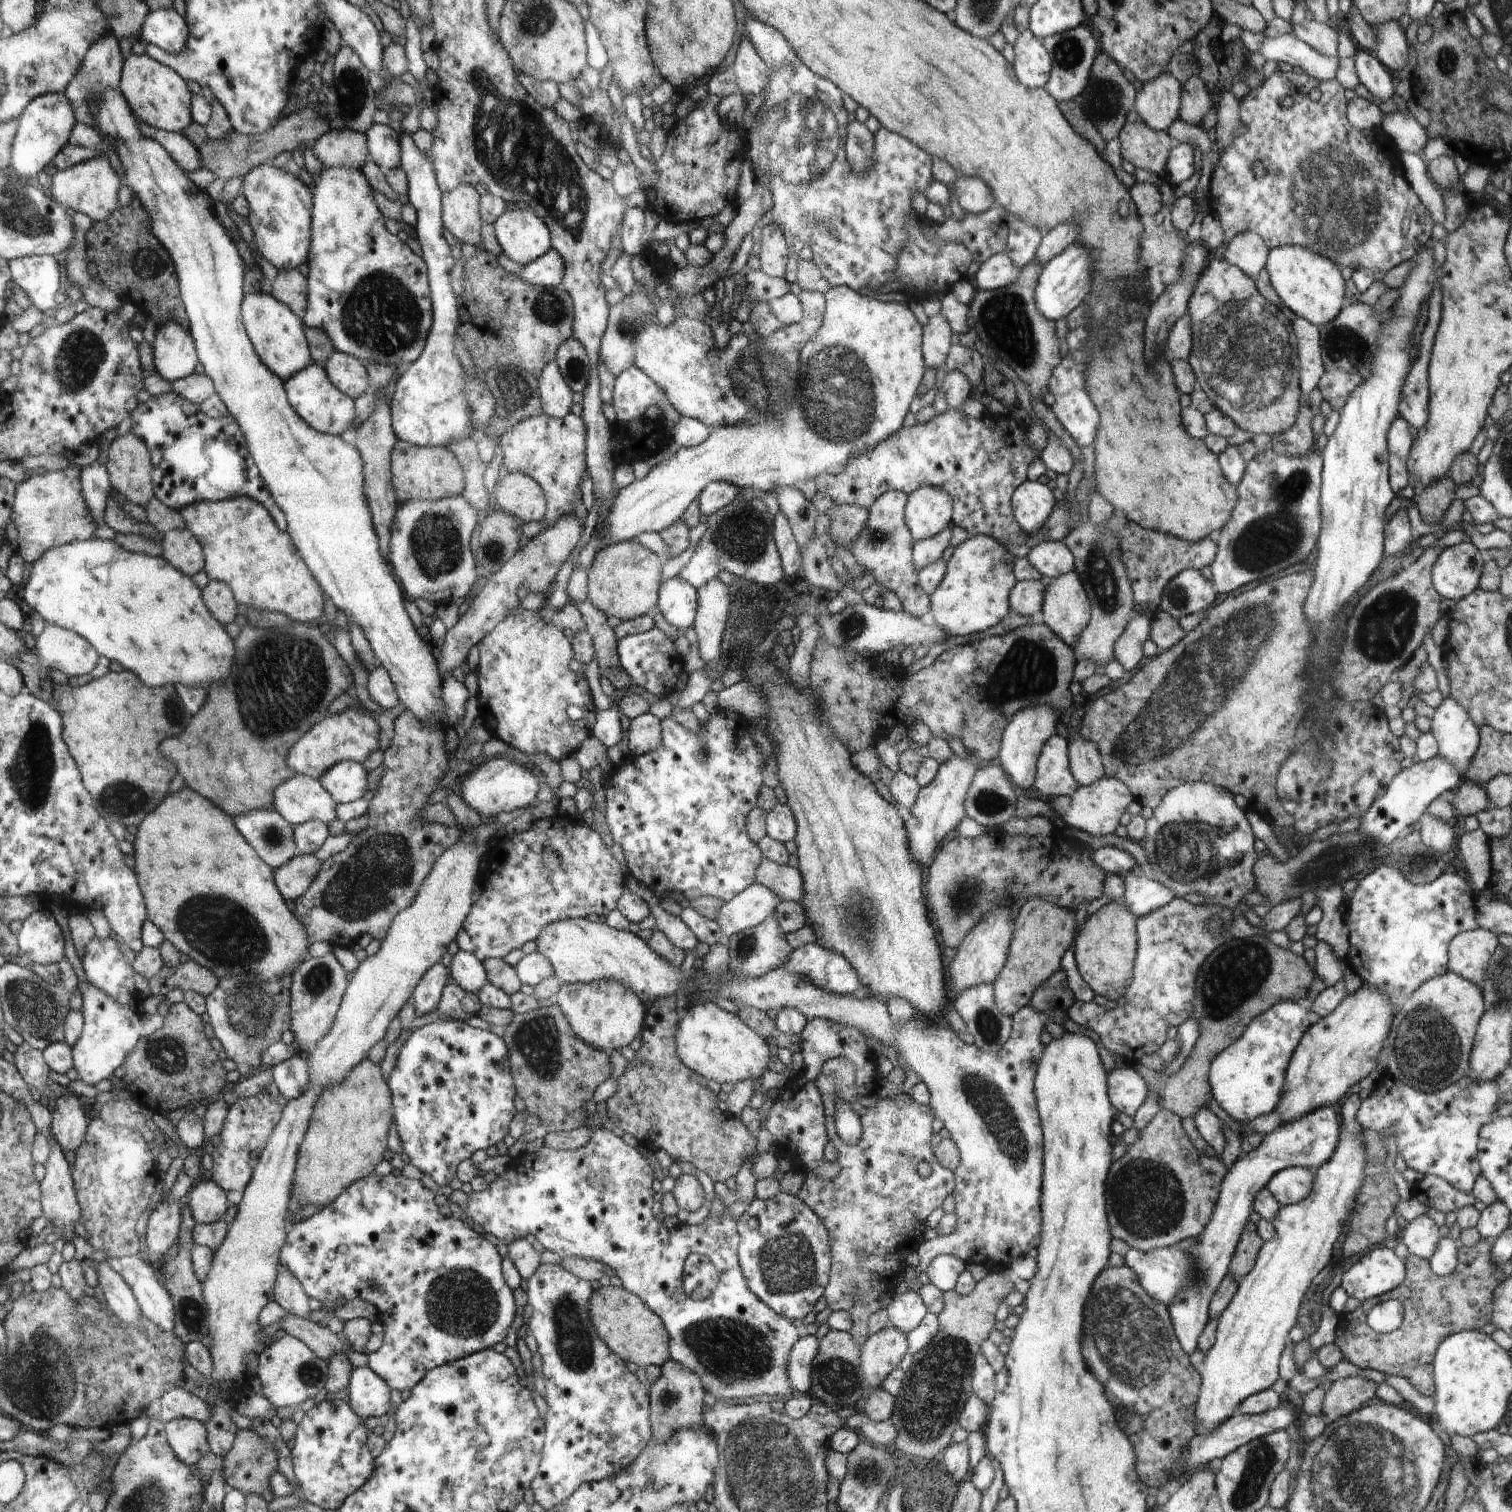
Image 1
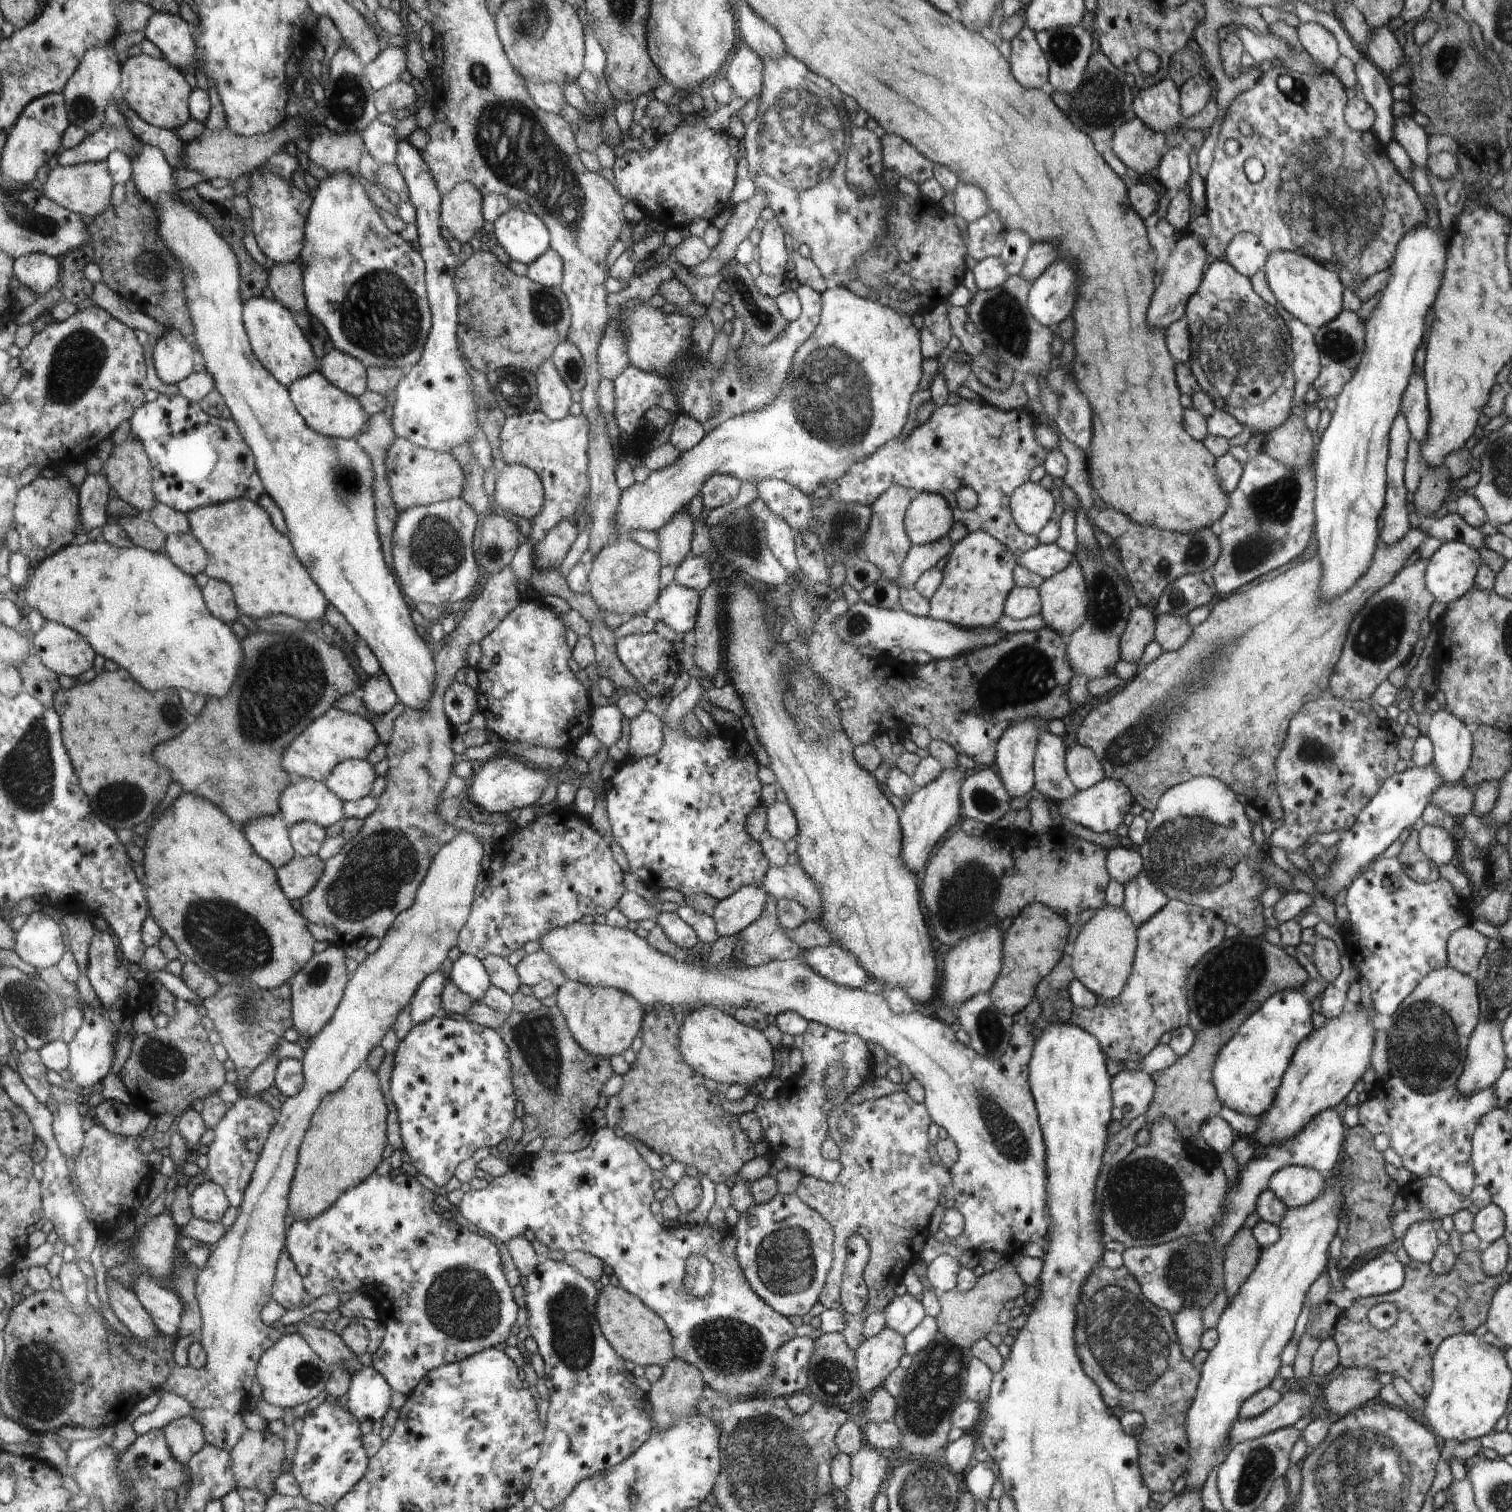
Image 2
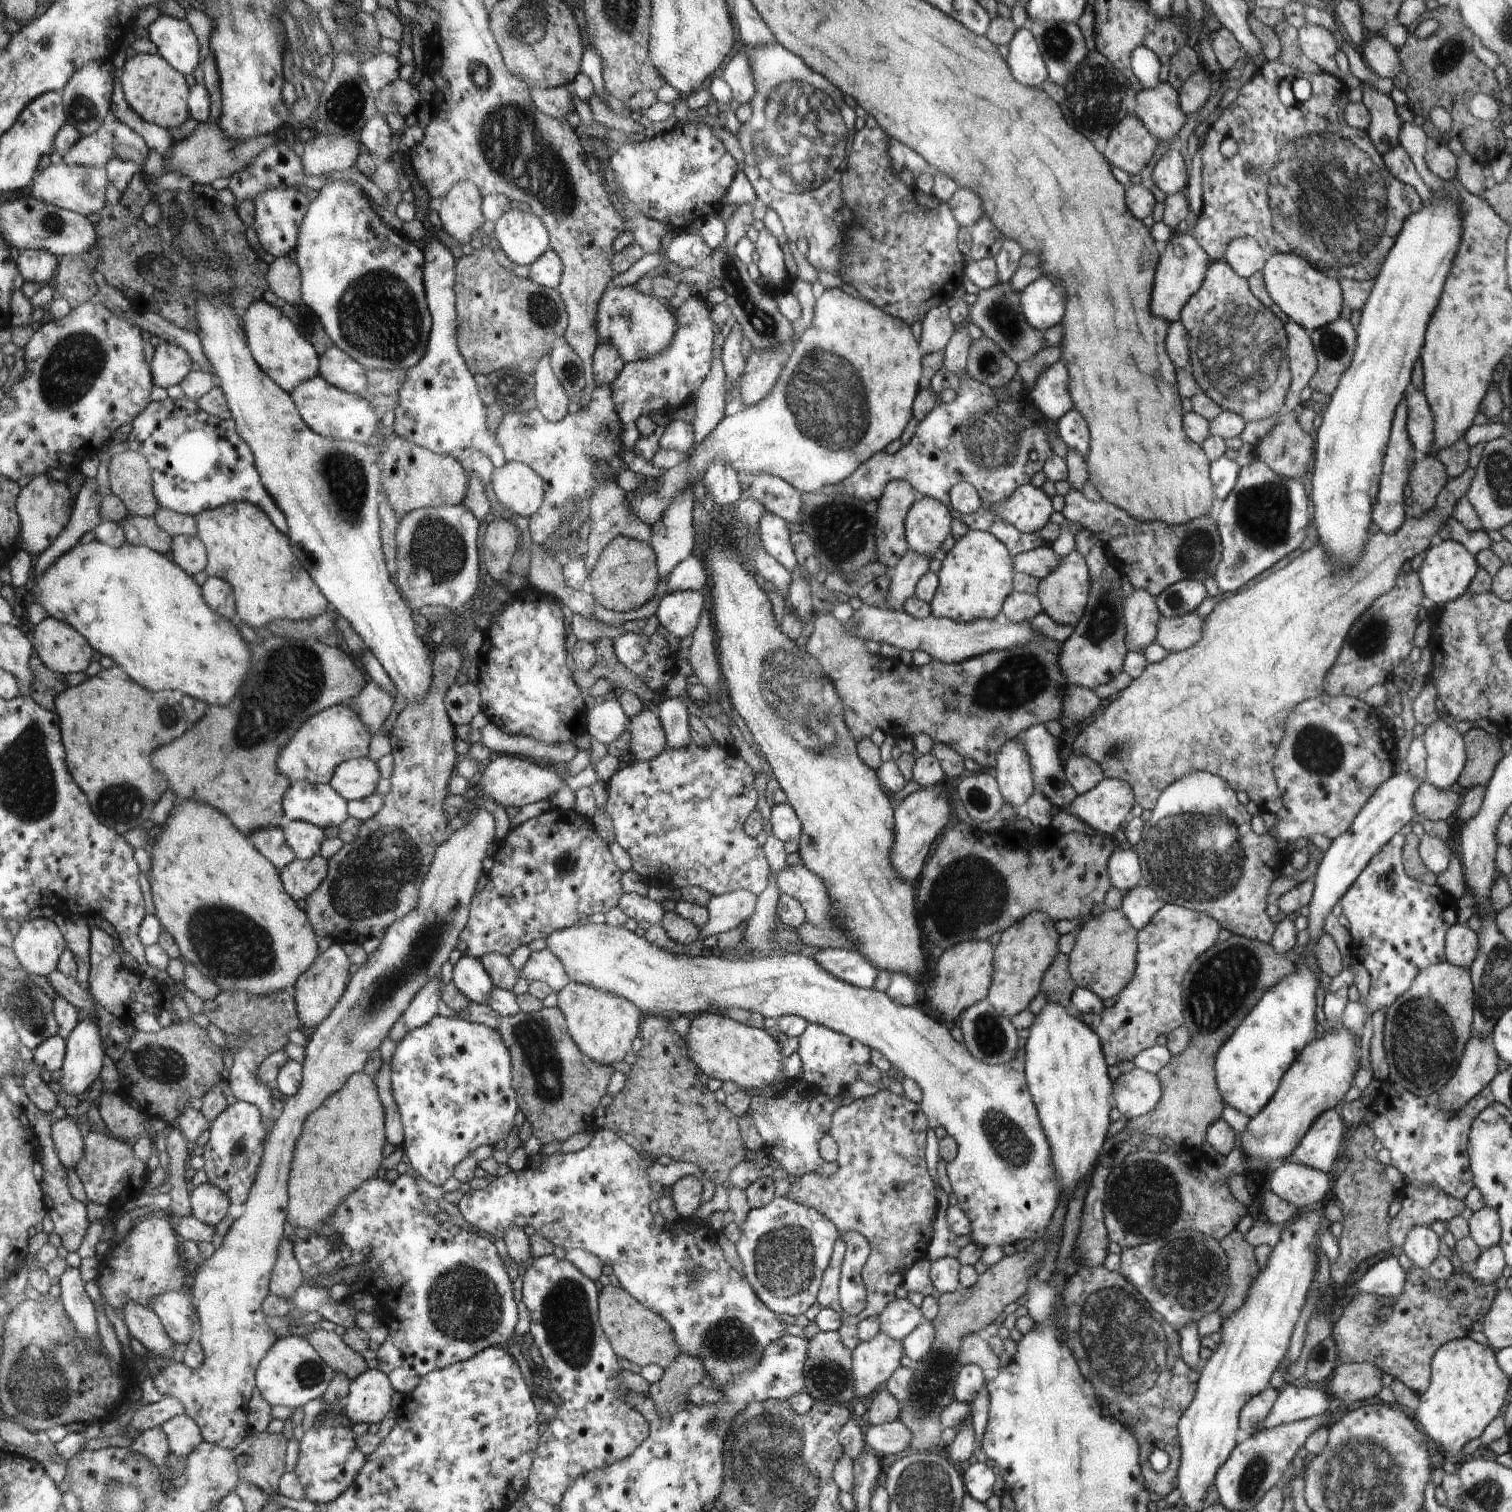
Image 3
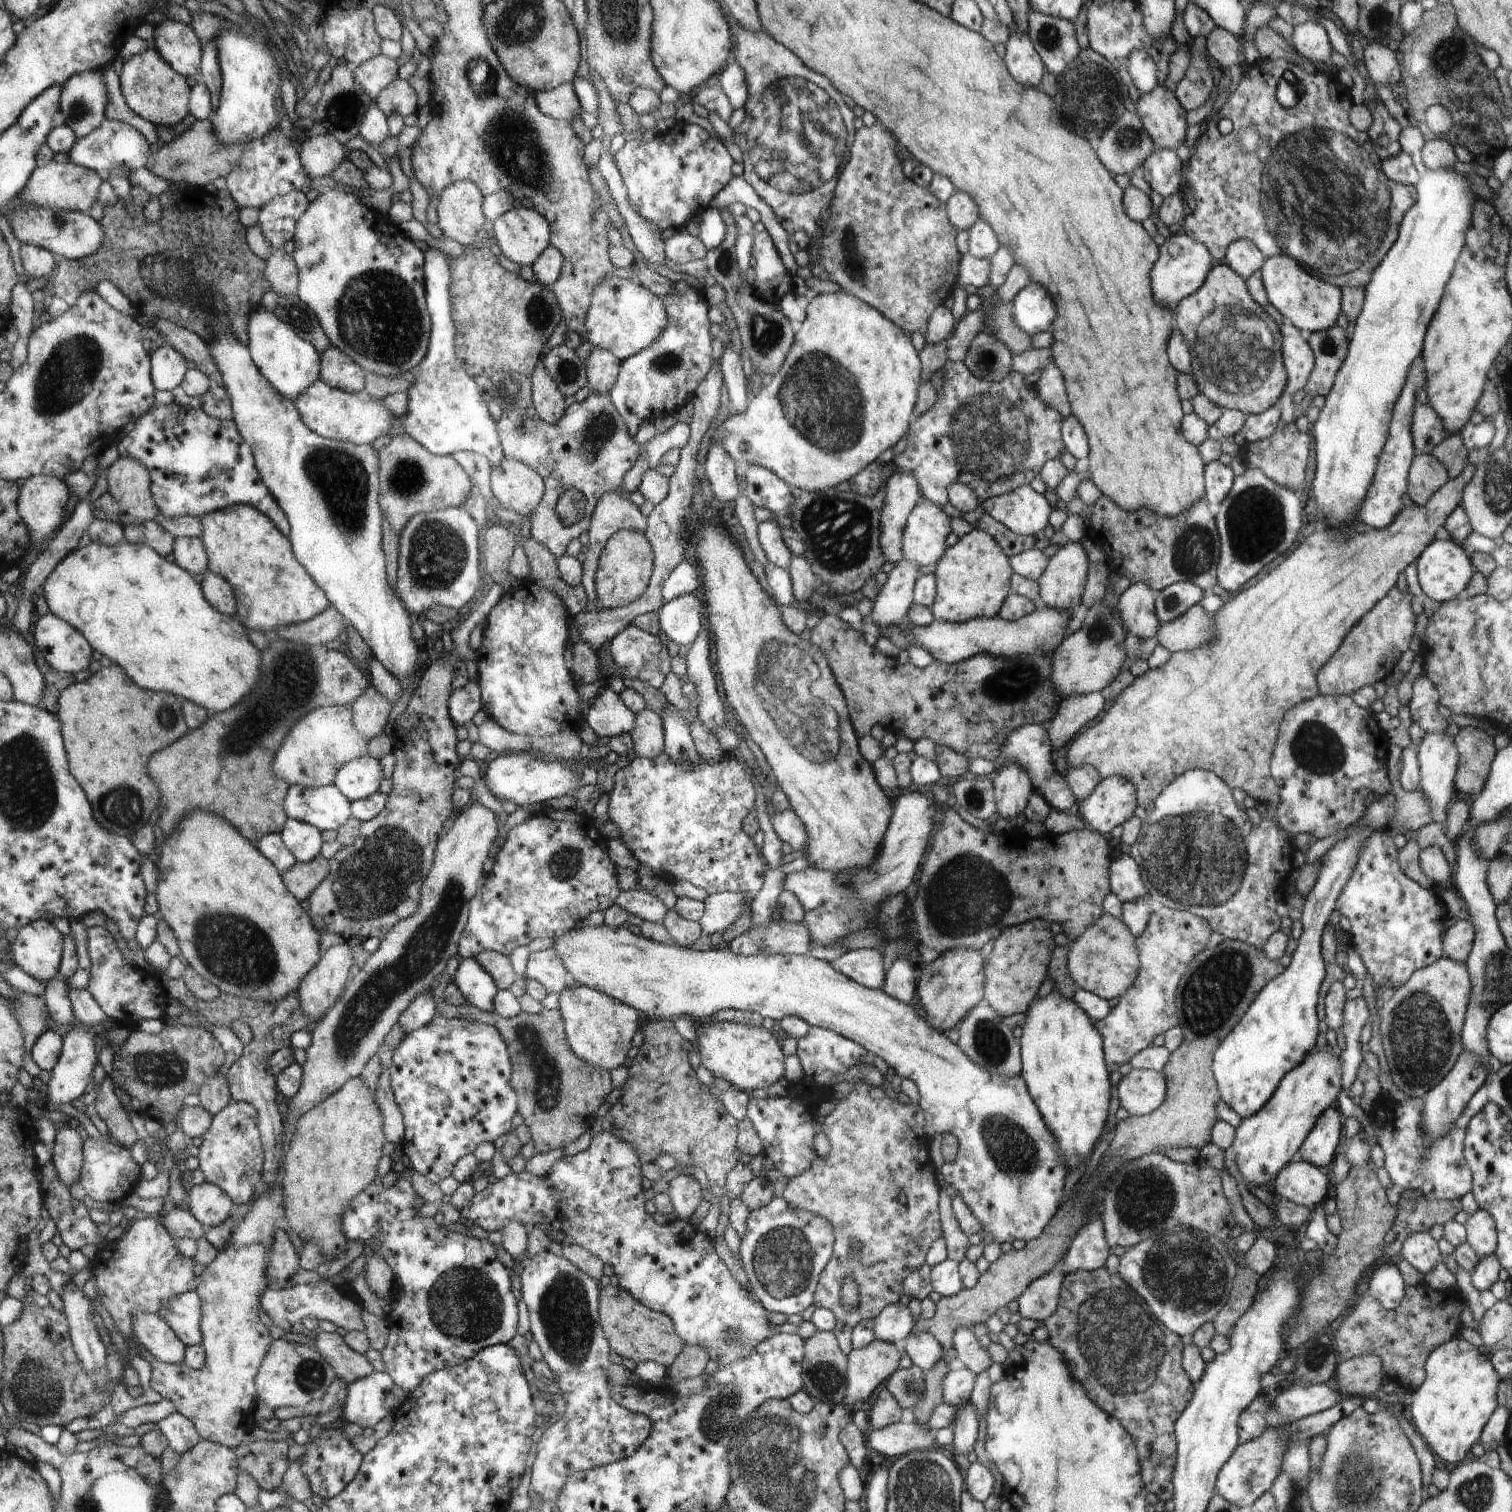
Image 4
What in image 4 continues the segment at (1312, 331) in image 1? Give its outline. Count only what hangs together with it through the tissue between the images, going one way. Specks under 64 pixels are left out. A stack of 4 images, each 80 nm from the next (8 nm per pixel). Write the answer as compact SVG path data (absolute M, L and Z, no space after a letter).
M1284 321L1279 327L1282 336L1282 358L1287 374L1286 388L1278 400L1282 420L1293 422L1292 396L1304 388L1314 369L1314 354L1306 340L1306 334Z

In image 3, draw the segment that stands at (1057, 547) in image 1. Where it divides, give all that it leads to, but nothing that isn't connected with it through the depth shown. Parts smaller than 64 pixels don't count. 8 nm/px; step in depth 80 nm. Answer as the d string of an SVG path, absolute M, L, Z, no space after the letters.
M1044 544L1039 548L1014 556L1014 568L1040 581L1058 566L1058 560L1059 555L1054 552L1052 546Z

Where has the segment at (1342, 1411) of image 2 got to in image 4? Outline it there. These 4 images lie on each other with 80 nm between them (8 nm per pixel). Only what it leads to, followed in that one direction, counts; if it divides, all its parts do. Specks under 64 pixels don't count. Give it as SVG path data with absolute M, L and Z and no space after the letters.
M1374 1354L1339 1359L1335 1374L1339 1393L1345 1397L1374 1395L1386 1378L1382 1360Z

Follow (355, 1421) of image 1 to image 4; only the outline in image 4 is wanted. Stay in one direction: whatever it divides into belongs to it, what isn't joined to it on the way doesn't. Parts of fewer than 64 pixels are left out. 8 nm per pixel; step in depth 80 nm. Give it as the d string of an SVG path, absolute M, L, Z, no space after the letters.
M342 1428L324 1429L315 1440L306 1442L306 1454L301 1457L300 1467L311 1492L322 1499L334 1498L354 1479L360 1469L363 1455L351 1446L351 1442L344 1437Z

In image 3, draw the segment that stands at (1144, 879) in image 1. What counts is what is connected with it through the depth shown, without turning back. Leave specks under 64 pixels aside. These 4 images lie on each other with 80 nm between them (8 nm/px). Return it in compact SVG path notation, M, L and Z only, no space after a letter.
M1138 885L1124 895L1122 912L1133 928L1140 931L1162 906L1165 904L1158 898L1158 894L1148 886Z

